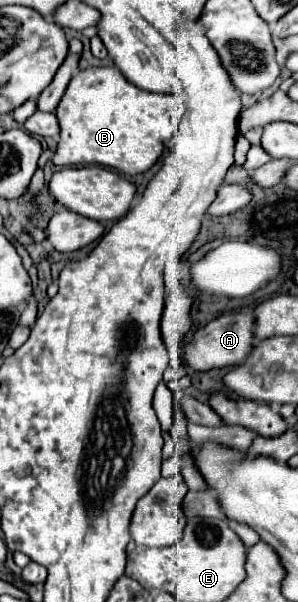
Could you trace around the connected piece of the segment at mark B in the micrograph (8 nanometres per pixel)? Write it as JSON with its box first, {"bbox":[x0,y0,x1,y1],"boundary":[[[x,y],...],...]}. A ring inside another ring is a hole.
{"bbox":[55,66,185,176],"boundary":[[[91,66],[71,78],[55,114],[61,126],[55,164],[101,164],[135,176],[147,172],[163,154],[165,142],[173,138],[185,114],[185,104],[177,96],[137,88],[115,66]]]}

